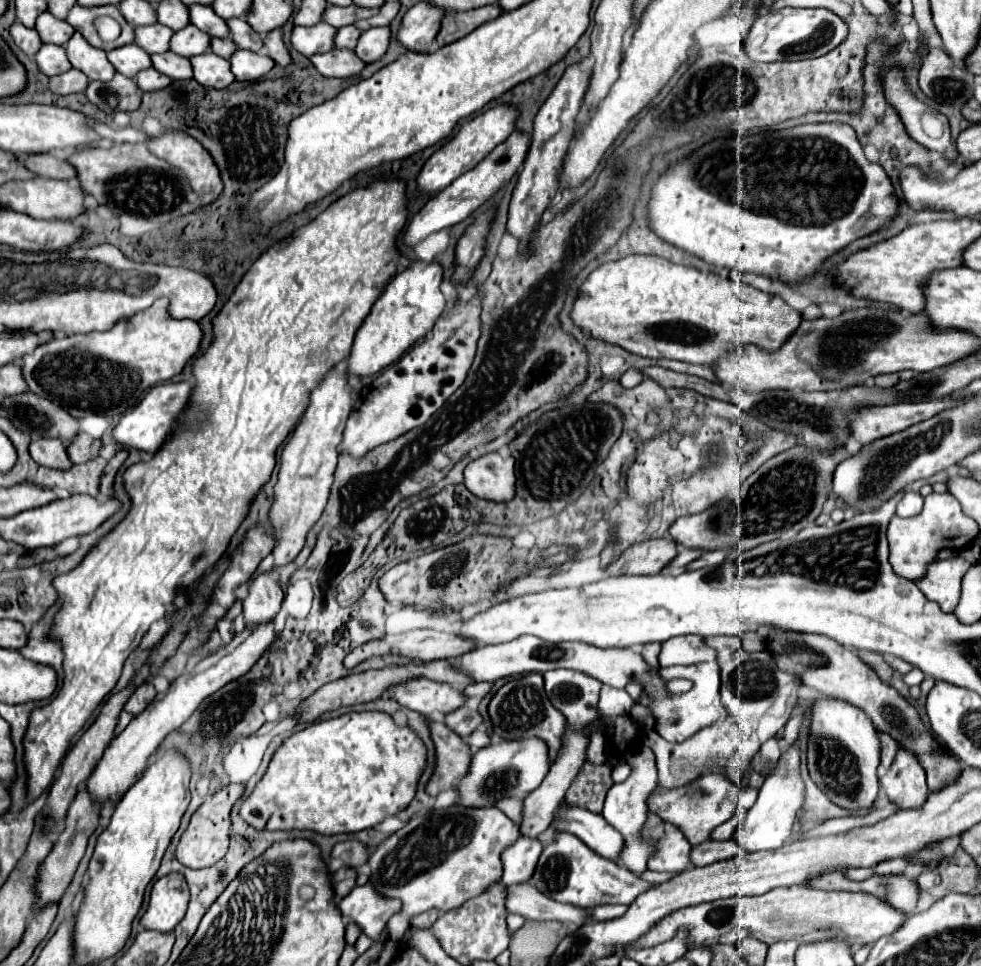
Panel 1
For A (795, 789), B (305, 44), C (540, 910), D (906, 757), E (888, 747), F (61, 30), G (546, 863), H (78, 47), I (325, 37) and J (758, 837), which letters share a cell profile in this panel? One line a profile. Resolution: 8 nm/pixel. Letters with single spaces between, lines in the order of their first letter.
A J
B I
C
D
E
F
G
H

